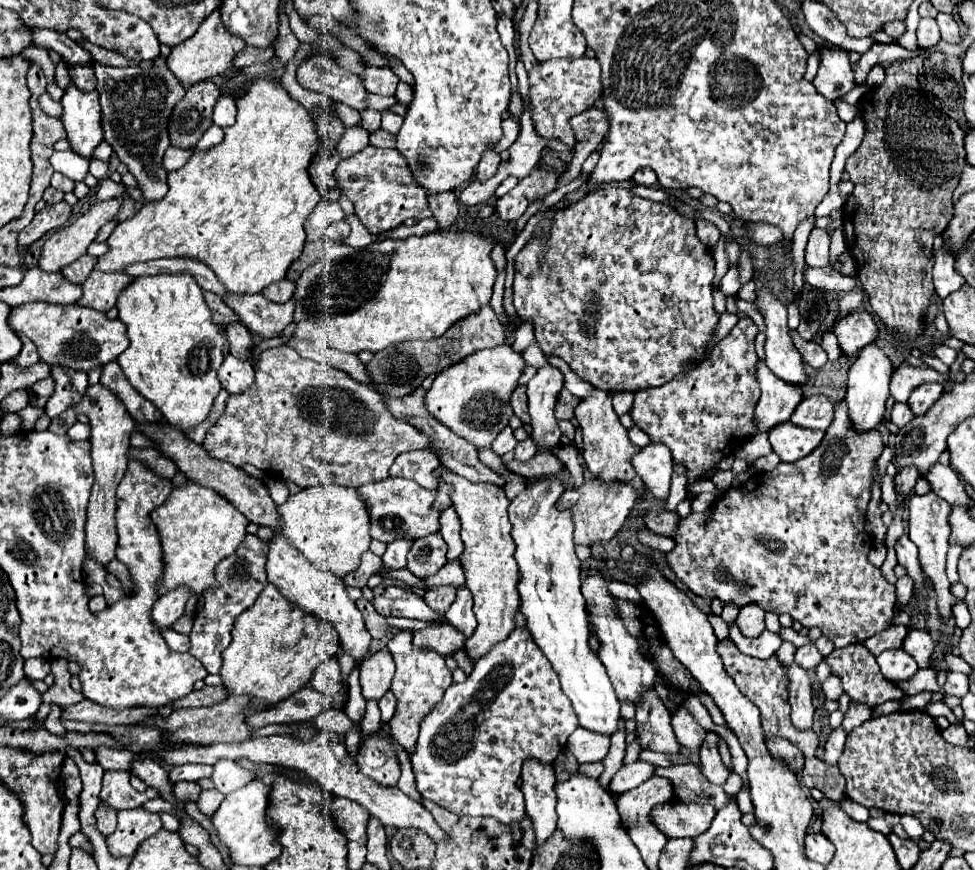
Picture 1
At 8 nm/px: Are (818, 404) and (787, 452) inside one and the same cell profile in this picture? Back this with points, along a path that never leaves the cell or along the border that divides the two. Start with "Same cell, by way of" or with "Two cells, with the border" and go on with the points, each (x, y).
Two cells, with the border (789, 421), (793, 423), (793, 425), (797, 425), (797, 427), (821, 430), (825, 432)

